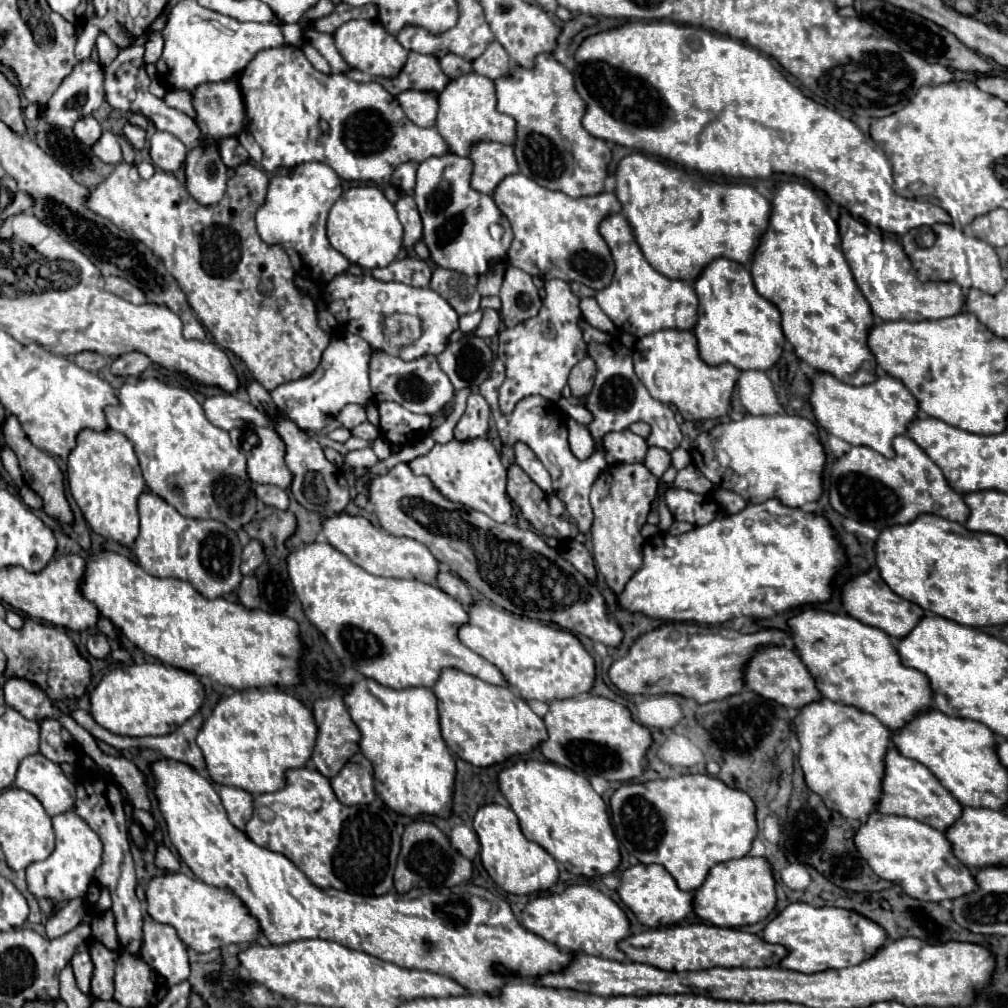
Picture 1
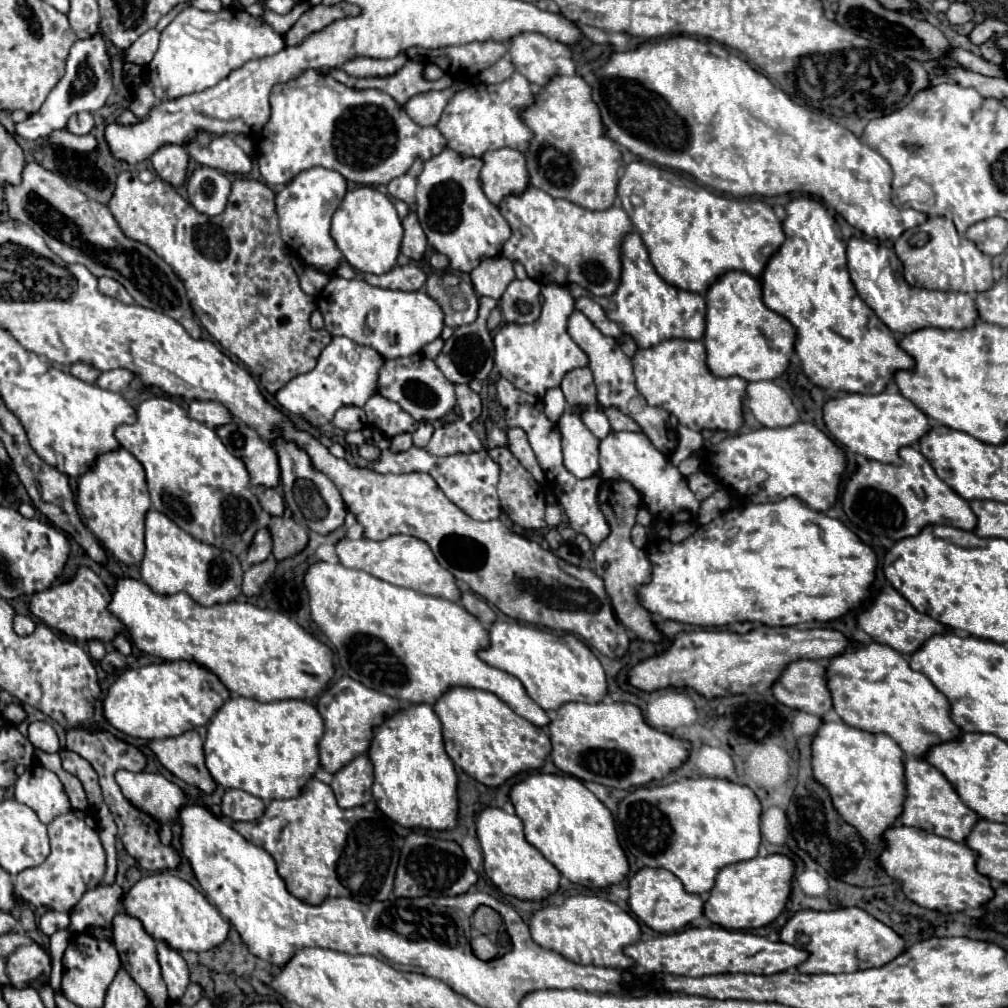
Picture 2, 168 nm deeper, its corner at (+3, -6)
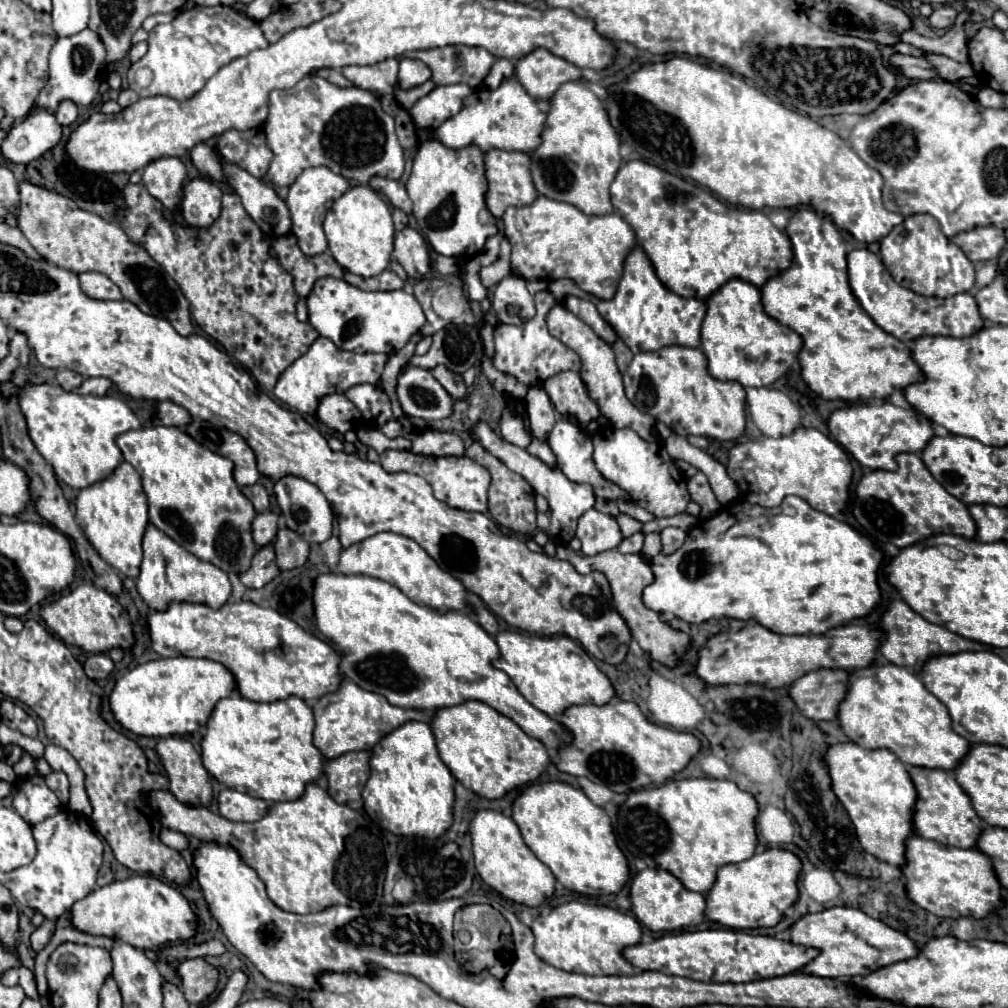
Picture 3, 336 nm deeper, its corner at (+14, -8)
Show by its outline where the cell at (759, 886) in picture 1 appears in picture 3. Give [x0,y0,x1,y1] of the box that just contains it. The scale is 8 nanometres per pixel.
[706,848,802,928]

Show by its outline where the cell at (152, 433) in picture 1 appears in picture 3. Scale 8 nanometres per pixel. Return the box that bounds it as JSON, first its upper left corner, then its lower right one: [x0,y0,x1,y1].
[118,426,256,574]

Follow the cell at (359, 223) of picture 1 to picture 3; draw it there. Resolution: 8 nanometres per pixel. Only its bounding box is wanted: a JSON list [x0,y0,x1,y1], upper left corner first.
[324,186,394,278]

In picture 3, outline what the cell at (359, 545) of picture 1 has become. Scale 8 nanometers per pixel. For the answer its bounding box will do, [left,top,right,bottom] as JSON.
[336,532,472,614]

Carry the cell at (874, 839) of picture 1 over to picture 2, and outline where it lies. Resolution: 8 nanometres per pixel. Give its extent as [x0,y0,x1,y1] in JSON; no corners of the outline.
[879,824,993,914]

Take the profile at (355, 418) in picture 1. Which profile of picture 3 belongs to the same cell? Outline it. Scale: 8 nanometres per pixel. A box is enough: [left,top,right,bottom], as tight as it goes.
[316,394,362,434]

